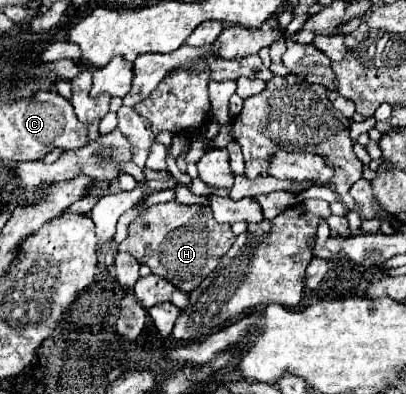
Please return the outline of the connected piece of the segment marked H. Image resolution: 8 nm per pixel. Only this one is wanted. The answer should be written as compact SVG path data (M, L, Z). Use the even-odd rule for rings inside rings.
M176 201L158 203L148 207L128 225L128 237L120 243L118 251L132 253L138 263L148 265L154 275L168 279L182 291L194 291L202 279L212 273L236 241L230 225L216 223L210 207L204 205L182 205Z

